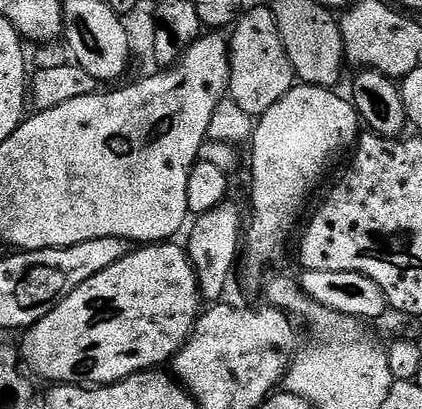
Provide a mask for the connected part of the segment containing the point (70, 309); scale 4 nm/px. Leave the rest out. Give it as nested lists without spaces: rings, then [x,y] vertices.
[[[154,242],[131,250],[115,266],[87,278],[63,302],[24,333],[19,352],[26,369],[53,384],[100,386],[114,384],[138,372],[156,369],[172,361],[189,340],[201,313],[200,288],[189,253],[177,242]]]

